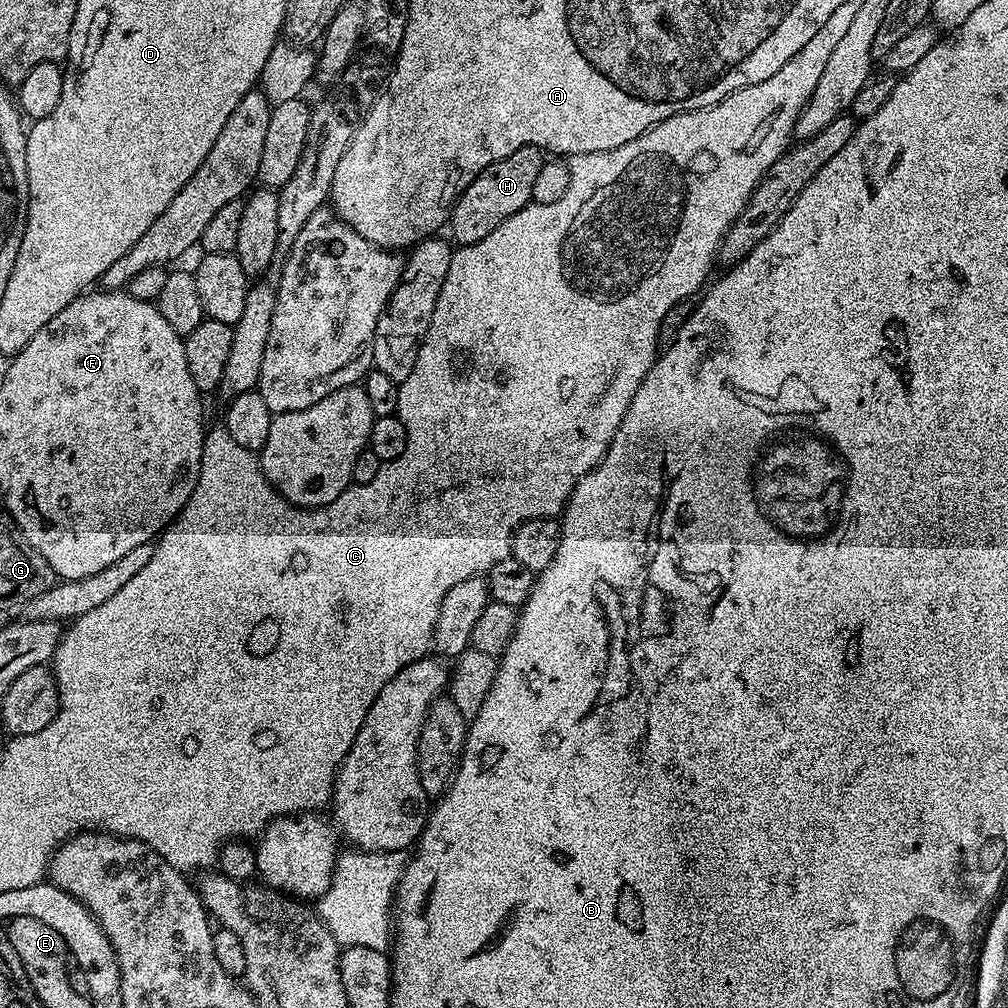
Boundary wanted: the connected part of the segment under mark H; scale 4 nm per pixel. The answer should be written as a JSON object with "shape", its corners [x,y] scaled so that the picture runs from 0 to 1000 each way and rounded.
{"shape":[[[527,143],[482,165],[482,169],[478,169],[478,173],[474,173],[474,177],[470,177],[466,185],[462,185],[460,191],[452,195],[446,215],[447,237],[453,243],[478,240],[478,236],[482,236],[486,228],[498,224],[498,220],[502,220],[506,212],[514,212],[514,208],[529,201],[530,180],[534,178],[541,158],[541,152]]]}

